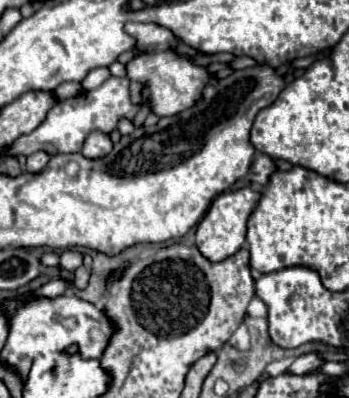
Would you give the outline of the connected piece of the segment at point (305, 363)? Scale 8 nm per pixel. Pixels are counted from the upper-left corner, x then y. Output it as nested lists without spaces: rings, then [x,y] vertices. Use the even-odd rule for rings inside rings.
[[[311,352],[311,354],[303,354],[303,356],[299,356],[299,358],[291,364],[291,368],[289,368],[287,372],[289,372],[289,374],[307,374],[307,372],[317,370],[321,364],[323,364],[321,356],[315,354],[315,352]]]

